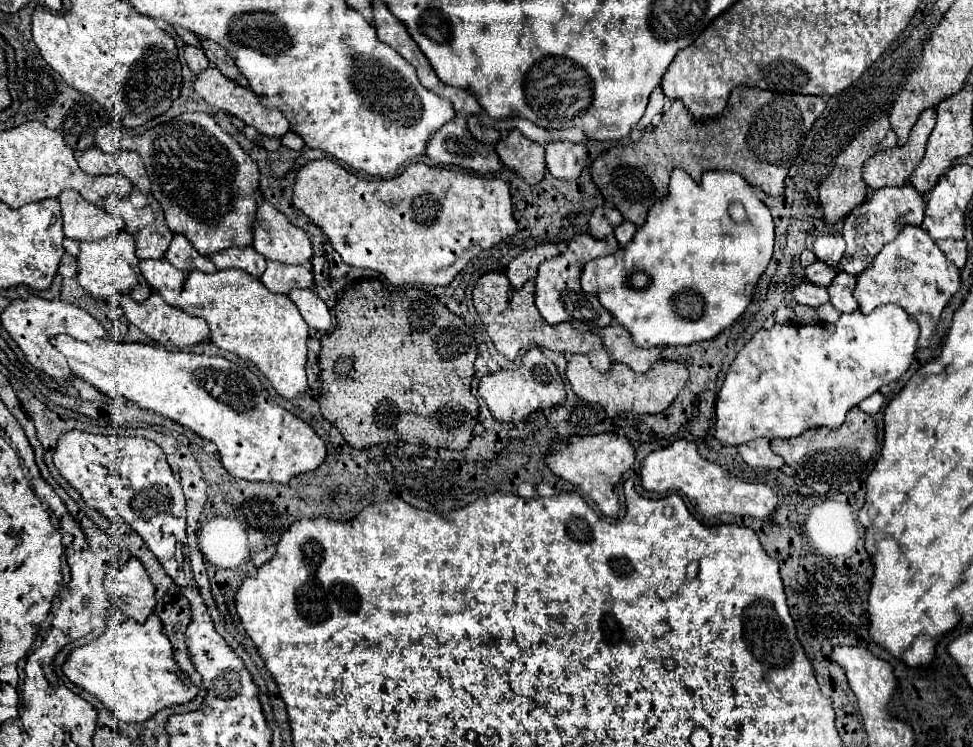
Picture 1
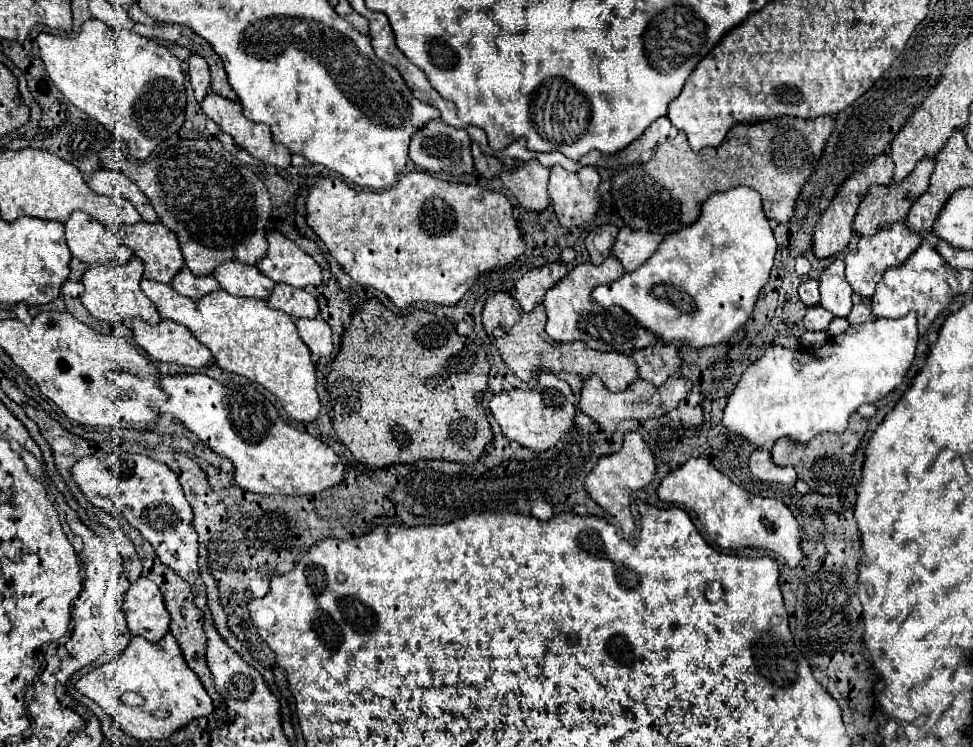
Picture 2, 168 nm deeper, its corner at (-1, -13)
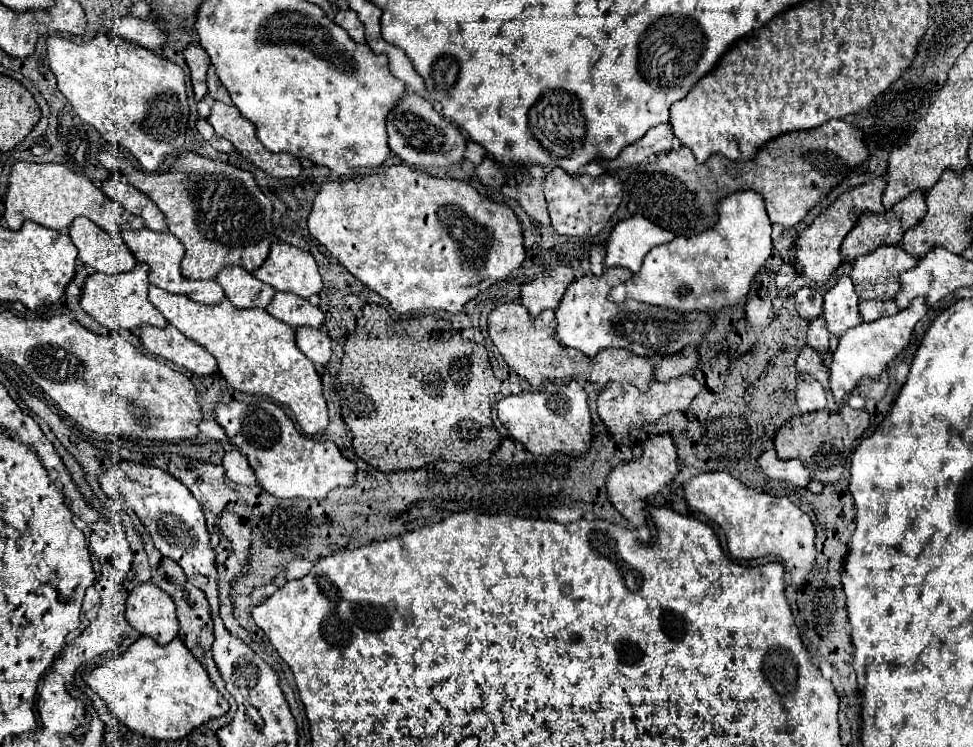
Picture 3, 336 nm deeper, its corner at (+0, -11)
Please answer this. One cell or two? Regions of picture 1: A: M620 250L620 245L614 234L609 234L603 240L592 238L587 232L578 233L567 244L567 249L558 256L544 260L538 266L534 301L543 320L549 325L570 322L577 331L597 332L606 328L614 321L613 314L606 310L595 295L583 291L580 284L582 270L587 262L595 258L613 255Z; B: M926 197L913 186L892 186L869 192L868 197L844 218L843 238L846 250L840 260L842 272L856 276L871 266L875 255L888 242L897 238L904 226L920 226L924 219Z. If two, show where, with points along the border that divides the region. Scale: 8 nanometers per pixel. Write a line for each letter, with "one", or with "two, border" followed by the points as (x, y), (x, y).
A: one
B: one

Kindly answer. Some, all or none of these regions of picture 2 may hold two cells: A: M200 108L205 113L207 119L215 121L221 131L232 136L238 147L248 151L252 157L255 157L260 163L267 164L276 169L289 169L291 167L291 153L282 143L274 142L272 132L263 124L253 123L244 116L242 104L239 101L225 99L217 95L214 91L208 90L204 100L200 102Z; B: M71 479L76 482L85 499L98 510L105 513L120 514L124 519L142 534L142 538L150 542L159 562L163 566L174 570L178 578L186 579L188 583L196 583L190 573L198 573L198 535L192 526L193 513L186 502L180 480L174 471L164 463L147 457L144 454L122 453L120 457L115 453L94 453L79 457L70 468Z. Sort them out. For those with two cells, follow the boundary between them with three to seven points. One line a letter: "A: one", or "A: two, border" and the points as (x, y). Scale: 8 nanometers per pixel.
A: one
B: one

